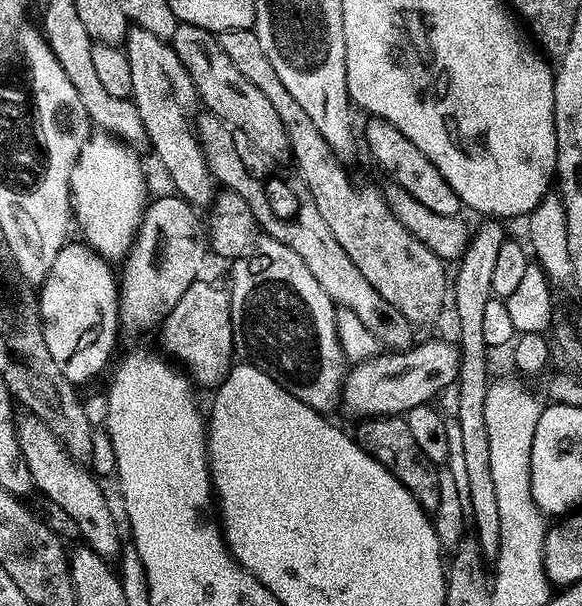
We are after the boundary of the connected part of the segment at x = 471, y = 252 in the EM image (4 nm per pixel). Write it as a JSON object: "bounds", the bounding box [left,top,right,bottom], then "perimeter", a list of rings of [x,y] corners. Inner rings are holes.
{"bounds":[452,217,508,561],"perimeter":[[[486,217],[481,220],[478,228],[473,228],[470,242],[466,244],[462,258],[457,264],[458,272],[452,275],[452,303],[454,299],[454,315],[458,318],[458,331],[462,334],[460,338],[460,350],[462,361],[458,366],[458,378],[456,380],[456,392],[458,391],[458,415],[456,422],[460,425],[460,441],[464,441],[464,466],[468,469],[468,489],[470,490],[469,512],[474,513],[474,527],[478,530],[476,540],[478,548],[482,552],[482,558],[486,561],[497,559],[500,553],[500,520],[499,506],[496,505],[496,485],[493,483],[494,472],[490,464],[490,445],[488,429],[485,427],[485,397],[492,384],[490,371],[486,368],[486,346],[488,340],[484,335],[484,305],[493,296],[492,273],[495,268],[496,257],[499,256],[500,247],[508,240],[508,233],[502,227],[503,224],[493,217]]]}

